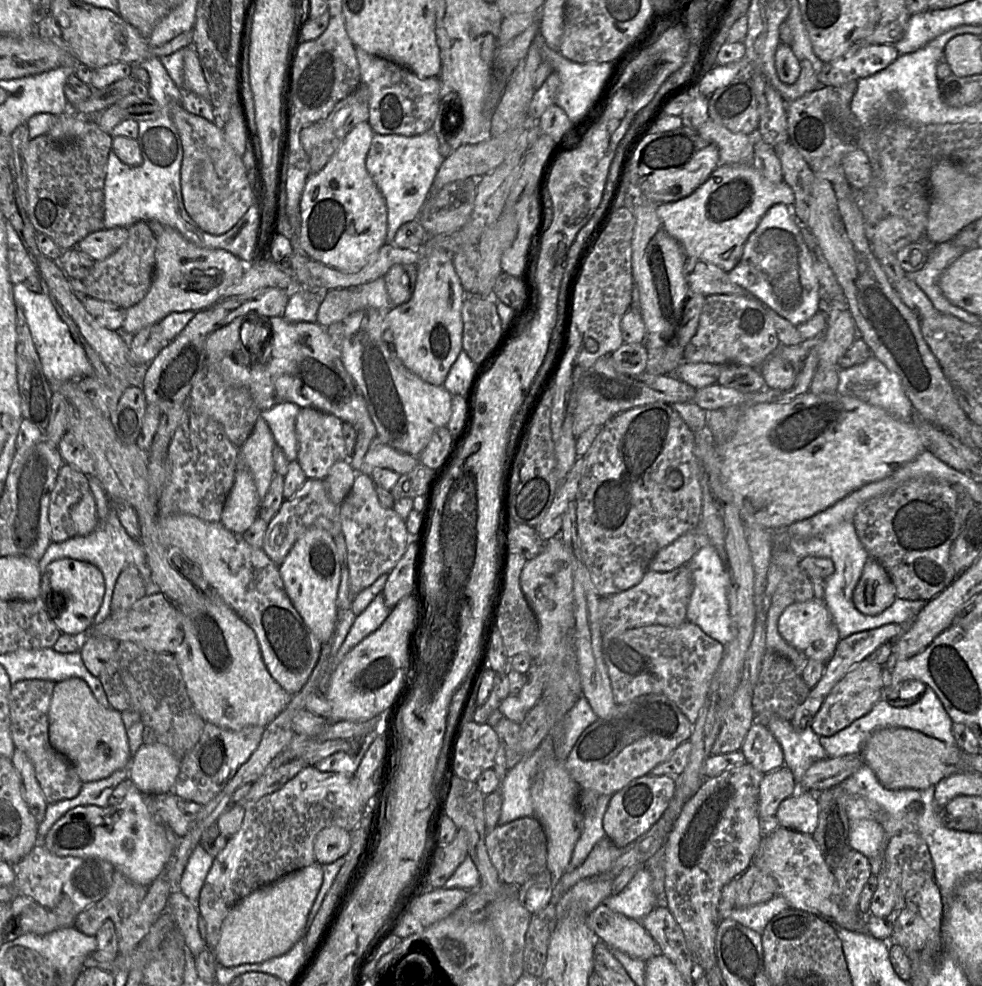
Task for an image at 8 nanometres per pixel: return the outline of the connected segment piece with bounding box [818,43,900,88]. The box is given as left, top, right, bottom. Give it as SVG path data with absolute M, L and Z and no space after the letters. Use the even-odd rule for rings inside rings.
M855 43L841 57L824 62L818 80L825 86L839 88L884 70L899 55L892 44Z

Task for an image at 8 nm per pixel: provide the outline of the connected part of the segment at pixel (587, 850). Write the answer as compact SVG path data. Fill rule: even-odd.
M602 795L598 799L596 808L583 817L581 835L574 847L568 870L574 870L581 866L588 858L594 846L607 836L603 826L603 819L612 796Z

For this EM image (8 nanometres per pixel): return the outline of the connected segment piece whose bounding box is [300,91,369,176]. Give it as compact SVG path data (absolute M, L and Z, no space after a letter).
M355 91L336 104L327 118L304 127L300 142L309 158L310 176L318 173L340 147L347 134L359 123L368 121L369 105L356 96Z

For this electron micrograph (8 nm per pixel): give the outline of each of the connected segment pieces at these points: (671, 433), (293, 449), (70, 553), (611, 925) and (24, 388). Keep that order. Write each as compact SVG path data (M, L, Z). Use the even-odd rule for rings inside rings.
M656 402L624 411L602 426L589 450L582 456L584 470L576 496L577 502L577 533L581 545L583 563L589 571L591 580L601 597L620 593L637 585L646 572L655 555L665 546L690 530L701 526L702 520L702 487L700 484L700 465L696 457L695 433L689 428L669 404ZM672 470L682 473L684 483L679 489L672 489L666 484L666 476Z
M285 402L261 412L272 432L275 443L280 447L289 461L297 460L298 445L295 433L295 422L300 406Z
M111 506L109 508L109 513L110 514L104 521L100 519L99 526L89 535L75 535L60 543L51 541L44 555L38 562L41 572L43 572L51 562L62 558L83 560L97 566L101 570L105 581L105 591L99 611L94 617L93 625L103 622L111 613L110 606L114 588L118 577L123 570L128 567L135 567L139 569L145 577L147 576L147 568L145 565L146 560L141 543L127 534L126 530L120 523L116 511Z
M605 903L590 912L586 922L596 939L633 958L647 962L660 954L658 944L640 921L611 910Z
M17 307L16 313L16 336L17 384L21 399L22 418L29 420L42 432L45 432L50 421L52 390L43 372L24 313L19 307Z

